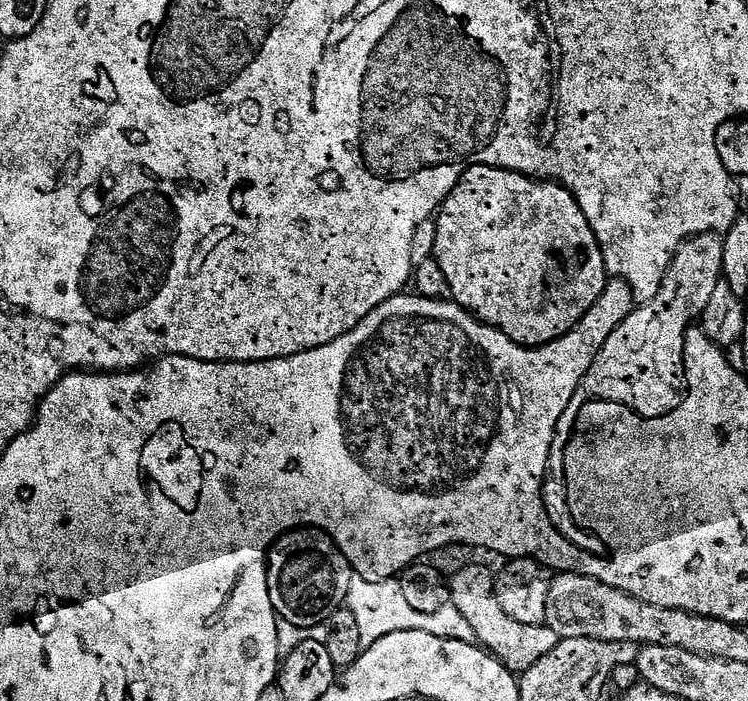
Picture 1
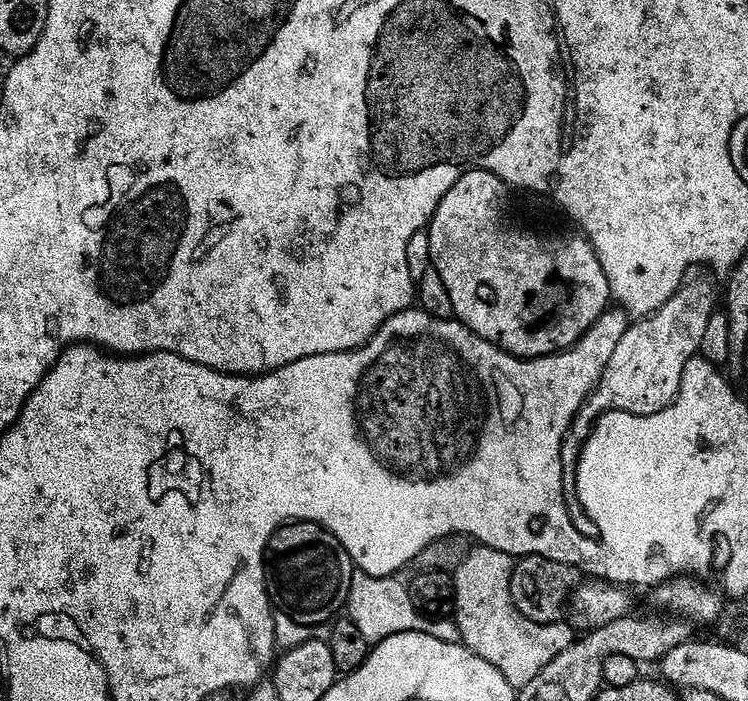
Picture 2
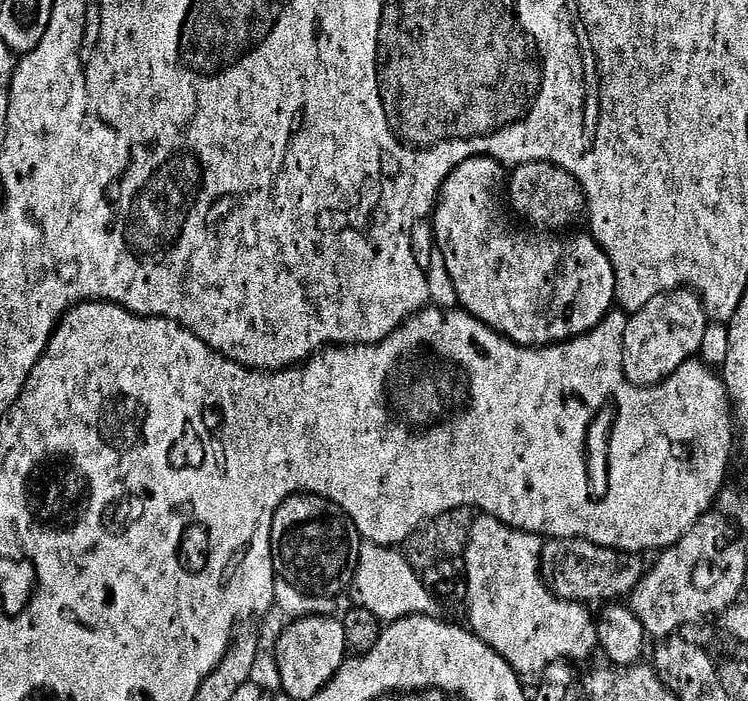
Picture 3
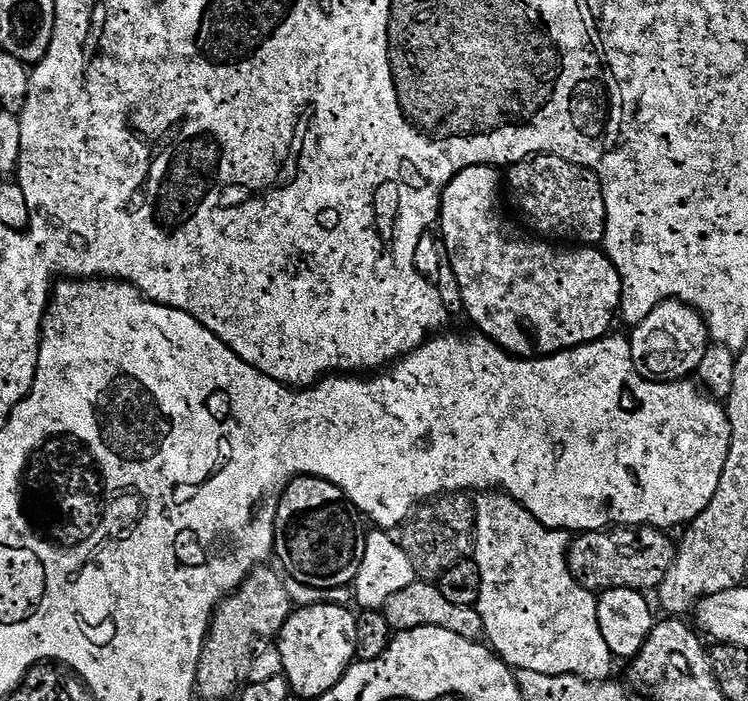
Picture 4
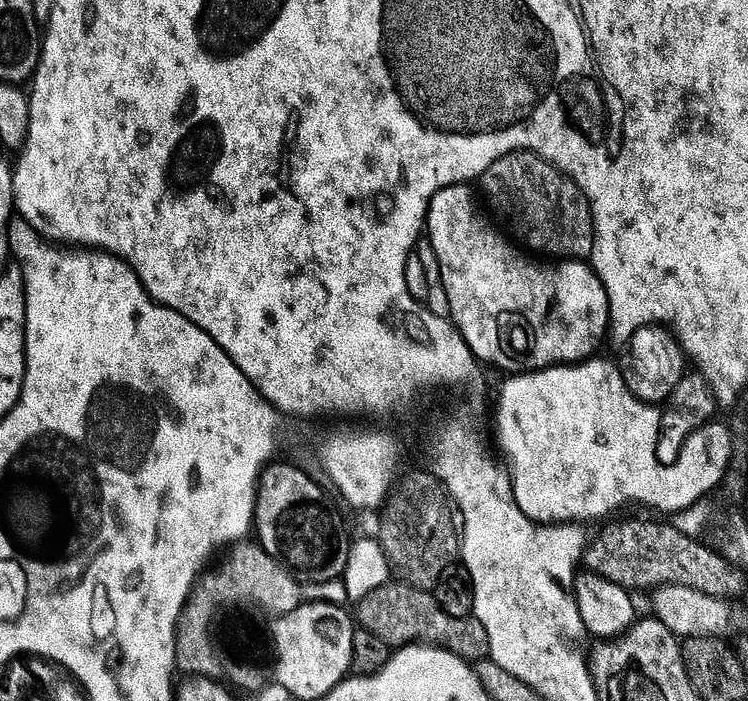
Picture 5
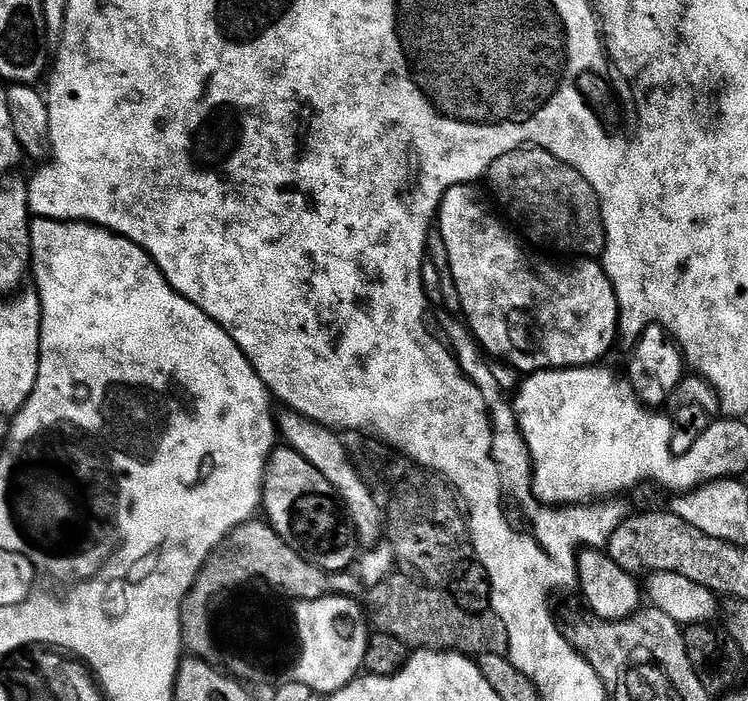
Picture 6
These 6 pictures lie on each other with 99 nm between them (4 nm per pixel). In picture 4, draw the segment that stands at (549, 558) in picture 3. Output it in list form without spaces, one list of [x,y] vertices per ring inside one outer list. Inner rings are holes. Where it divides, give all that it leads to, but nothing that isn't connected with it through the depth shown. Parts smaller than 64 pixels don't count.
[[[616,526],[611,530],[586,532],[571,541],[568,569],[573,578],[593,594],[606,588],[629,588],[647,593],[648,588],[659,589],[677,558],[677,545],[668,536],[671,535],[661,529],[643,526]]]

